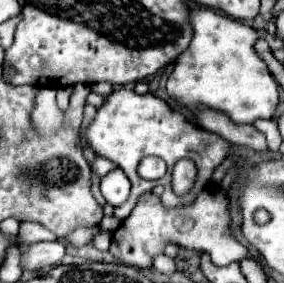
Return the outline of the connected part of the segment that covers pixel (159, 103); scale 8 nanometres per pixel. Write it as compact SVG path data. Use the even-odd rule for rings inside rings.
M130 89L112 91L110 97L104 99L104 103L98 107L96 117L92 119L92 123L84 129L84 143L98 157L114 161L128 175L128 179L132 183L132 193L130 193L128 201L122 203L118 209L114 209L114 217L118 221L124 221L130 215L130 211L134 209L134 205L136 205L136 201L138 201L138 197L142 193L152 191L158 185L164 185L164 191L161 195L161 201L164 206L175 207L191 203L198 193L204 190L210 175L224 161L224 157L228 153L228 147L230 147L228 141L224 141L222 137L218 137L218 135L214 135L210 131L204 131L204 129L194 127L192 123L188 123L182 113L172 111L162 99L154 97L152 93L136 95ZM146 155L156 155L156 157L162 157L166 161L166 165L168 165L166 177L155 181L138 177L136 167L138 167L140 159L146 157ZM184 157L192 159L196 163L198 177L196 177L194 188L188 194L179 197L171 188L171 175L174 163L184 159Z

